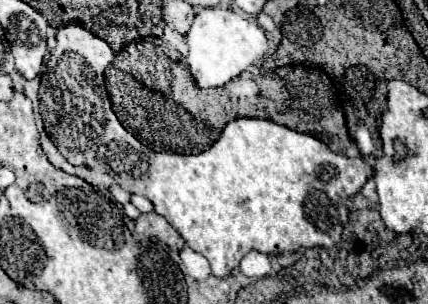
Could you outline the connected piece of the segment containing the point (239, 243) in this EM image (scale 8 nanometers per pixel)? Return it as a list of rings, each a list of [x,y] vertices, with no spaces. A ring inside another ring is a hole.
[[[79,23],[57,27],[55,39],[57,47],[45,63],[45,71],[41,75],[39,103],[45,131],[59,153],[69,163],[105,171],[125,191],[147,197],[155,211],[179,231],[185,243],[209,261],[211,273],[215,277],[227,277],[233,269],[237,269],[241,257],[249,251],[279,255],[283,251],[297,251],[301,247],[333,247],[339,243],[343,223],[347,225],[349,199],[353,199],[373,175],[371,165],[367,165],[363,157],[349,159],[345,155],[333,153],[323,141],[267,119],[229,121],[221,137],[207,151],[197,155],[155,153],[137,141],[119,123],[111,109],[111,99],[103,81],[103,73],[115,57],[109,43]]]

